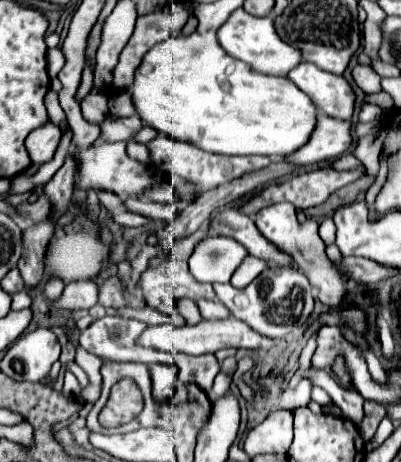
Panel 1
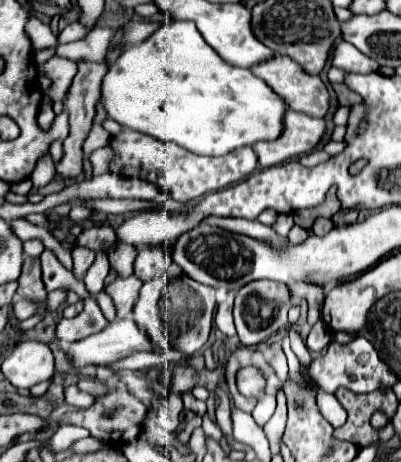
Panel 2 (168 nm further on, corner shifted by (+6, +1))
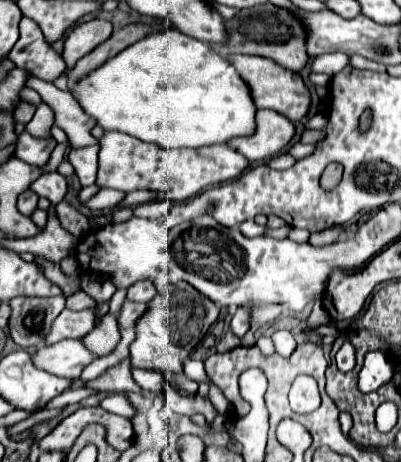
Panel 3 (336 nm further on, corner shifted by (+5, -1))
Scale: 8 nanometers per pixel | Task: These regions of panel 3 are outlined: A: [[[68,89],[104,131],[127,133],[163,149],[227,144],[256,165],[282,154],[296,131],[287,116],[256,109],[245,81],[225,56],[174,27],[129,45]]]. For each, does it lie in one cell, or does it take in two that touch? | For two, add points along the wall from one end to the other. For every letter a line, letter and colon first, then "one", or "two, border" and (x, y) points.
A: two, border (257, 109), (255, 112), (254, 131), (241, 137), (233, 137), (226, 143)

